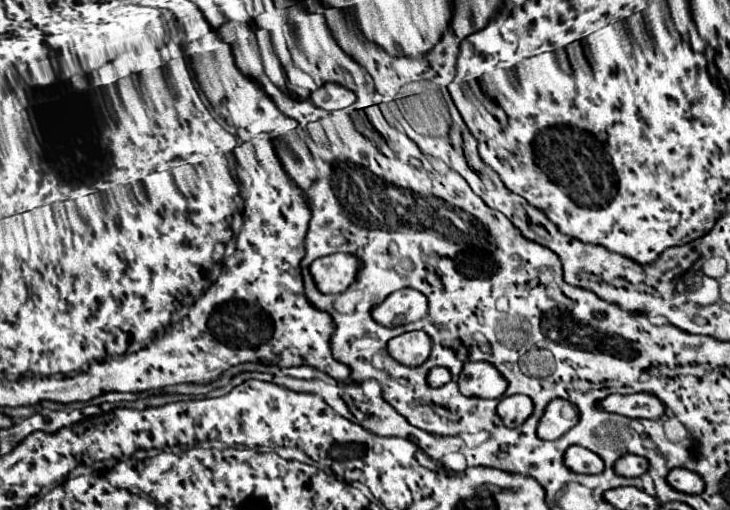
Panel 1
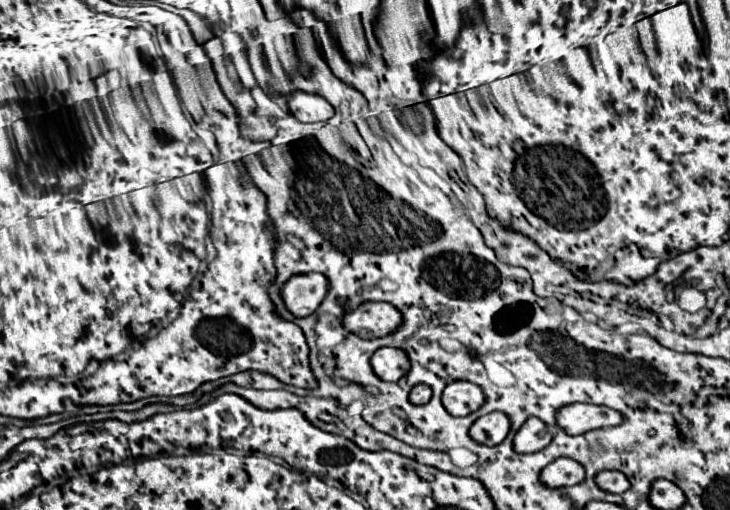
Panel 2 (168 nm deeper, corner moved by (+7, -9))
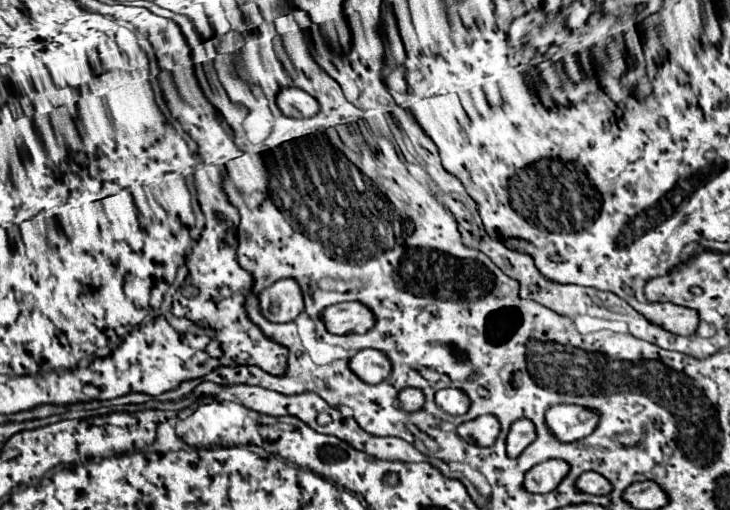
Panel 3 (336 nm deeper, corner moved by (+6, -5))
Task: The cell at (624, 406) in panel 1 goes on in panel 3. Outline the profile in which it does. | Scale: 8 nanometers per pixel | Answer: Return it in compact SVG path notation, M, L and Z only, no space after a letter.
M558 404L546 412L546 426L560 442L576 442L588 436L598 424L598 414L574 406L574 404Z

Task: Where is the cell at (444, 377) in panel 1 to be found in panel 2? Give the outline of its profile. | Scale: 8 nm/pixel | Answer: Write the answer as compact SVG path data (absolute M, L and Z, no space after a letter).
M417 384L413 390L411 390L411 394L409 394L409 400L413 402L413 404L425 404L429 398L431 398L431 388L427 386L427 384Z

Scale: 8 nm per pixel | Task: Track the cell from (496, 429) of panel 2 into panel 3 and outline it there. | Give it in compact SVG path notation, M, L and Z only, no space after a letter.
M490 414L478 416L478 418L470 420L470 422L464 422L456 430L456 434L464 442L470 442L470 444L476 444L476 446L492 446L498 432L500 432L500 424Z

